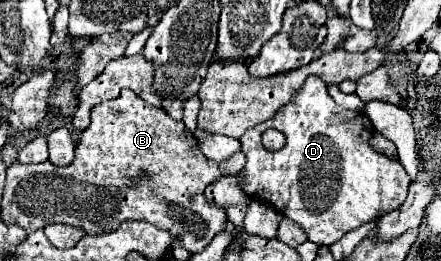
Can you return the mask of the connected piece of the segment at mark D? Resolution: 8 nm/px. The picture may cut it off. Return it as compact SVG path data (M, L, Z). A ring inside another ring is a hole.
M310 75L272 119L240 137L242 153L246 155L240 187L248 197L268 201L284 217L302 225L312 243L332 245L344 233L364 221L378 219L406 199L410 177L398 159L380 157L370 149L372 131L372 123L364 113L336 105L326 91L326 83ZM266 129L284 133L286 145L280 151L264 149L262 133Z

